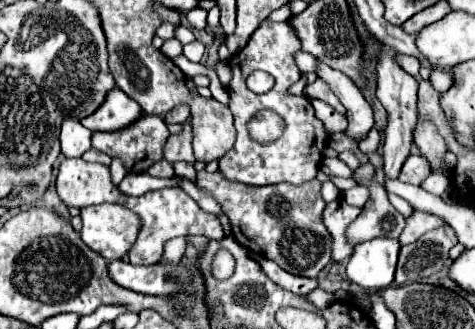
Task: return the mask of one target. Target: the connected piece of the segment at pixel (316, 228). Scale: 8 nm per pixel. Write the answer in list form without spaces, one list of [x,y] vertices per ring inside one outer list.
[[[198,172],[196,184],[208,190],[230,218],[232,236],[244,248],[274,260],[286,272],[306,278],[316,274],[332,260],[332,236],[324,226],[324,198],[320,194],[322,182],[312,180],[302,186],[290,186],[288,182],[276,186],[244,186],[242,182],[226,180],[220,172]]]

